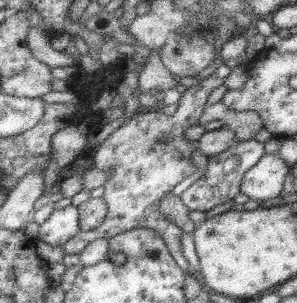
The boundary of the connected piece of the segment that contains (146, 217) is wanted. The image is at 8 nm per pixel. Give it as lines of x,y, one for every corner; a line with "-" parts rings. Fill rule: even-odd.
223,63
214,72
181,94
174,115
164,115
157,107
153,113
137,111
125,119
111,134
99,144
93,153
92,167
97,170
111,170
107,181
103,183
103,201
106,203
106,215
101,225
89,231
79,230
60,249
65,255
78,254
95,239
108,240
115,234
135,228
147,228
156,231
171,257
185,272
189,272
188,263
179,248
181,229
167,221
159,211
159,200
171,191
179,181
197,171
191,162
191,152
197,150
197,141
184,138
184,131
191,125
198,125
198,119
205,108
209,93
223,83
230,68

